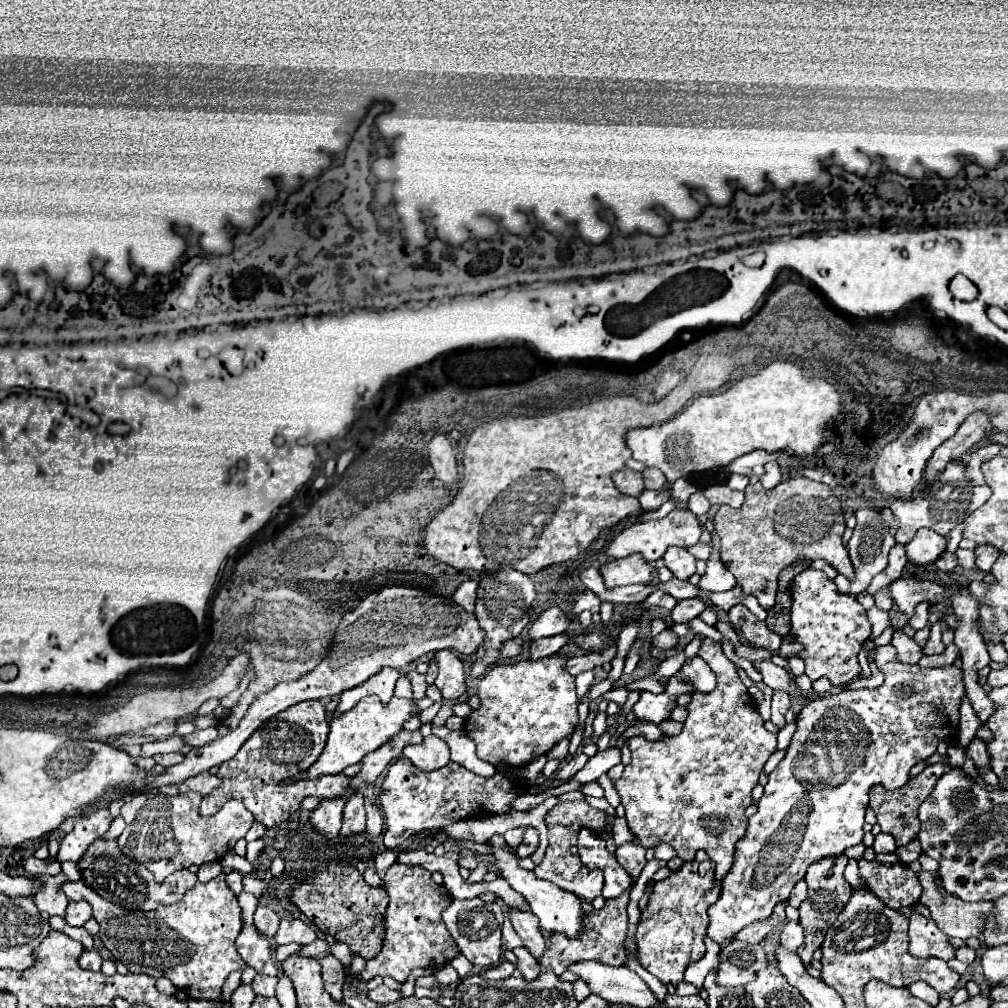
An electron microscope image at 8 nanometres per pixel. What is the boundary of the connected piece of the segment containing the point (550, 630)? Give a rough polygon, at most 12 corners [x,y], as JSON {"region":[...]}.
{"region":[[549,607],[531,623],[527,635],[537,641],[563,633],[569,617]]}

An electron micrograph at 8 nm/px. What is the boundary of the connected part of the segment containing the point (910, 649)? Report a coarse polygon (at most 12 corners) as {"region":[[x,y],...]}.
{"region":[[903,631],[893,633],[891,645],[899,661],[919,661],[921,647]]}

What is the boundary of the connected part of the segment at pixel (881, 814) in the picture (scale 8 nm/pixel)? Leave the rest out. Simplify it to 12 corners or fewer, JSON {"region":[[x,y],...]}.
{"region":[[927,765],[907,785],[875,785],[869,807],[883,833],[905,845],[917,837],[917,809],[951,767]]}

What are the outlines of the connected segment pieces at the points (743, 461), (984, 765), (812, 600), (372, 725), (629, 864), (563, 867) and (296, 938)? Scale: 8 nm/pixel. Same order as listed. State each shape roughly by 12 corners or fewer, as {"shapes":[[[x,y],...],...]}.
{"shapes":[[[764,450],[741,455],[727,469],[741,475],[762,475],[771,455]],[[971,739],[967,757],[975,763],[979,777],[999,785],[989,767],[989,755],[981,739]],[[813,569],[791,585],[791,633],[811,681],[861,673],[871,623]],[[375,695],[331,721],[309,779],[341,773],[433,701]],[[637,843],[617,847],[617,861],[633,879],[647,859]],[[585,799],[545,817],[549,847],[533,873],[591,903],[603,873],[583,867],[581,829],[605,833],[607,813]],[[303,921],[279,923],[275,943],[313,943],[317,929]]]}

